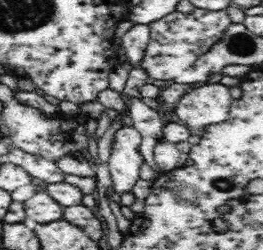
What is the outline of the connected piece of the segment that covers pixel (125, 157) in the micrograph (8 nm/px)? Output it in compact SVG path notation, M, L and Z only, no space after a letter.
M132 125L122 127L114 133L108 166L115 195L131 192L139 181L139 171L144 162L140 152L141 144L142 135Z

